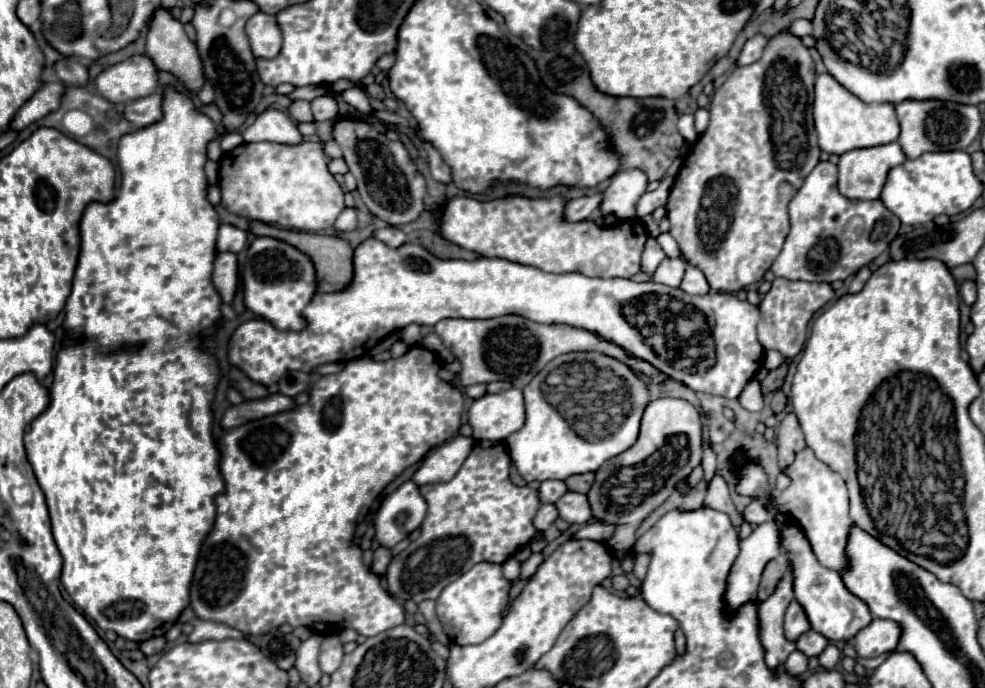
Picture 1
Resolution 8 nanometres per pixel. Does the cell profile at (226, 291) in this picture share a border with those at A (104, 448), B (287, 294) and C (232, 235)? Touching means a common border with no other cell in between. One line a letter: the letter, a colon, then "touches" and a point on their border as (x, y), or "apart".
A: touches (212, 281)
B: touches (238, 275)
C: touches (228, 251)

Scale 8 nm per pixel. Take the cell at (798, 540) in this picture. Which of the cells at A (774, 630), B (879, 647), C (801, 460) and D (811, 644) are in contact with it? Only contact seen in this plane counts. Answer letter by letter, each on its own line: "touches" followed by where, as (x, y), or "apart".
A: touches (792, 580)
B: touches (862, 629)
C: touches (811, 548)
D: touches (820, 633)

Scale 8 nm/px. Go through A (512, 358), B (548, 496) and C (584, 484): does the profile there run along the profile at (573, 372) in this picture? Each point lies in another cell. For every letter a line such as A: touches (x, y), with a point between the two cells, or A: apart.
A: touches (587, 350)
B: touches (551, 479)
C: touches (580, 473)

